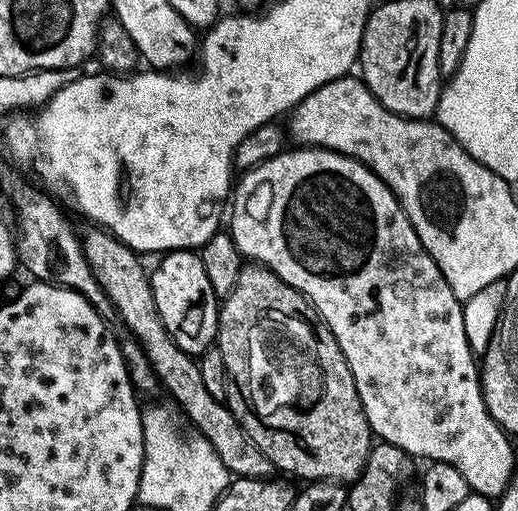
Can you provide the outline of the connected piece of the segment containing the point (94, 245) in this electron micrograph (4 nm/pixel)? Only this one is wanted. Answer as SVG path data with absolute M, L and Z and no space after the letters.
M90 227L87 230L87 233L81 234L81 239L82 250L88 259L88 267L92 267L92 275L96 275L96 283L100 283L100 287L113 303L117 318L121 318L130 328L129 334L145 350L161 388L163 390L166 388L170 392L169 400L177 406L181 416L189 424L190 421L194 424L191 426L196 432L204 439L208 439L208 443L212 443L212 451L220 455L220 463L224 463L224 467L231 475L235 478L269 478L272 473L269 459L242 430L242 425L234 418L230 406L212 399L212 394L207 391L204 379L200 376L197 360L191 354L185 353L172 339L172 335L168 335L160 319L160 311L156 311L156 299L152 295L150 286L150 273L142 266L143 258L124 243L120 243L118 237L112 236L106 230L97 227Z

